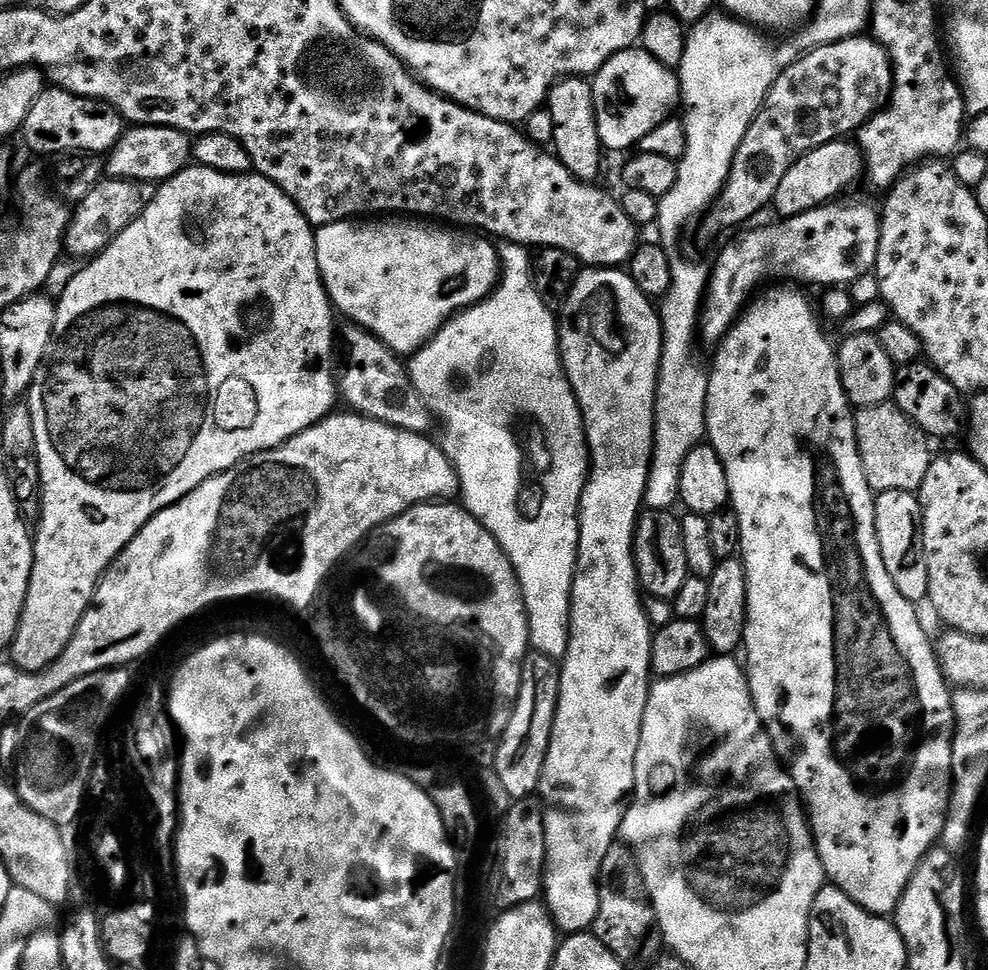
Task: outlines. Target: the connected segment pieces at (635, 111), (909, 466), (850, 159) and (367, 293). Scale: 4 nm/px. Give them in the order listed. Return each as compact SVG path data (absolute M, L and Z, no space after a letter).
M640 46L615 52L595 73L591 85L601 145L605 149L613 148L616 152L623 148L635 149L640 140L663 120L669 119L680 104L677 73L655 60Z
M887 402L861 408L855 413L856 418L856 445L862 458L862 470L866 474L866 482L872 487L873 493L879 494L886 490L902 490L913 494L919 493L922 482L926 478L926 470L930 470L934 459L934 452L928 449L929 437L920 427L895 403Z
M841 138L820 145L820 147L816 147L810 152L807 152L807 154L803 155L799 161L792 165L790 170L786 172L784 178L782 178L782 182L780 182L780 186L778 186L772 201L772 206L773 208L776 208L779 217L787 218L799 215L800 213L804 213L806 210L833 201L839 195L837 193L840 190L848 187L855 180L859 172L861 175L864 168L863 155L859 147L853 141L852 143L848 141L850 140Z
M364 218L359 222L355 219L339 220L333 224L317 227L314 232L314 247L318 254L320 277L324 280L328 299L339 311L341 308L349 316L347 319L351 323L360 325L365 331L371 332L397 354L405 354L404 352L414 354L417 349L423 348L435 336L438 329L444 327L449 317L465 308L471 308L473 304L480 303L496 287L502 271L502 260L499 255L496 257L496 248L491 243L495 244L483 235L473 234L468 230L457 230L452 226L437 226L435 223L425 222L420 218Z

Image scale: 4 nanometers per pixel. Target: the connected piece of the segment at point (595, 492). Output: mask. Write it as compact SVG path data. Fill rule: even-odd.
M585 267L576 275L567 296L562 301L558 312L558 331L560 333L560 360L564 364L564 373L576 395L580 413L584 419L584 438L588 445L590 471L584 481L584 489L580 495L580 533L578 534L578 554L576 555L576 577L572 580L572 597L568 611L568 649L564 655L560 670L560 698L556 703L556 719L553 722L552 737L549 738L549 749L546 750L545 762L541 770L539 799L543 804L544 834L546 840L546 856L544 858L544 887L542 900L556 927L561 933L575 934L588 932L598 914L598 898L600 897L600 863L606 858L612 844L617 843L618 833L626 811L626 801L631 797L636 786L636 755L640 731L644 721L644 711L648 701L648 689L652 670L652 638L654 628L648 623L644 613L642 592L638 587L636 574L636 521L640 518L644 504L644 490L648 481L648 467L652 464L652 435L656 429L656 380L660 376L660 355L664 345L664 335L660 324L660 313L657 305L642 290L636 288L627 271L619 267L601 268Z

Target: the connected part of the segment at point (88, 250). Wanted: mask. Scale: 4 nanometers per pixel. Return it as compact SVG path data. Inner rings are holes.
M115 178L102 180L95 185L91 192L75 205L65 232L65 253L78 258L90 258L104 251L117 234L144 211L148 194L145 194L143 188L145 187L137 181Z

